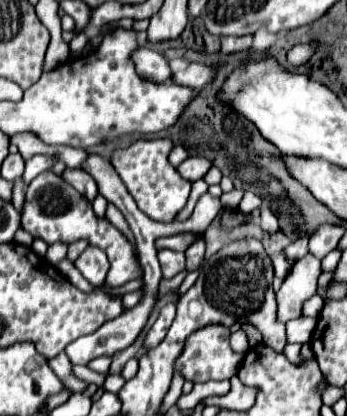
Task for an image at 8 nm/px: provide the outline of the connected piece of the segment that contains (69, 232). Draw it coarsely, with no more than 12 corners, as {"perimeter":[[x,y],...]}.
{"perimeter":[[54,172],[26,186],[22,228],[52,244],[88,238],[106,286],[142,278],[132,244]]}

